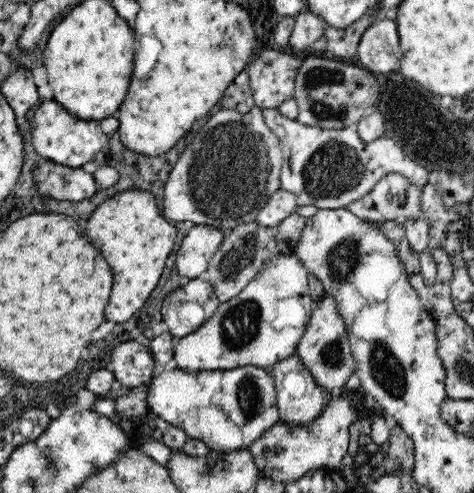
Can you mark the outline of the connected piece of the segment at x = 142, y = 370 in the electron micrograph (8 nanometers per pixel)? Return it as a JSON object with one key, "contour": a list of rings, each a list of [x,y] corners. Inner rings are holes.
{"contour":[[[136,340],[124,342],[112,350],[116,380],[131,389],[148,384],[156,374],[155,360],[149,346]]]}

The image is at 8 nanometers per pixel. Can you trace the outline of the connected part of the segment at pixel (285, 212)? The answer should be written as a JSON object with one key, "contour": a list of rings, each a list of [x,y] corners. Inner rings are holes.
{"contour":[[[282,188],[278,189],[263,206],[256,221],[260,226],[278,226],[290,214],[297,210],[296,195]]]}

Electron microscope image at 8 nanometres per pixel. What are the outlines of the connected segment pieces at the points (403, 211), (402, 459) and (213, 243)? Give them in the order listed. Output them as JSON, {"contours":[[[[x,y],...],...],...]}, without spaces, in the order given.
{"contours":[[[[392,172],[380,178],[366,196],[347,204],[345,207],[348,211],[358,216],[358,218],[382,223],[385,223],[386,221],[396,221],[396,223],[405,226],[404,224],[409,220],[427,220],[422,211],[421,202],[422,186],[416,186],[405,176],[402,176],[397,172]]],[[[396,425],[392,428],[389,446],[384,449],[385,460],[379,469],[385,473],[392,473],[401,467],[413,471],[414,467],[414,442]]],[[[195,225],[182,240],[176,252],[176,268],[182,276],[205,276],[213,254],[218,250],[225,232],[216,227]]]]}

